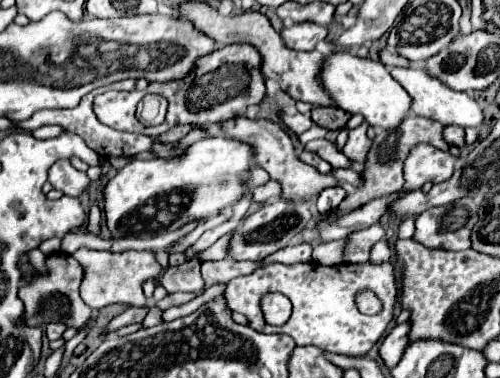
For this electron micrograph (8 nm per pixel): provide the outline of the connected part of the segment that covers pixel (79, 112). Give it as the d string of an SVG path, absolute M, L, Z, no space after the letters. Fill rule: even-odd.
M123 79L123 81L117 81L115 85L107 85L107 87L99 87L99 89L89 91L89 93L81 99L81 103L79 103L77 107L73 107L73 109L51 109L51 111L43 109L43 111L37 111L37 113L33 113L29 119L21 121L19 127L27 129L27 131L33 131L33 129L37 129L37 127L41 127L41 125L55 123L55 125L61 125L65 131L71 131L71 133L81 135L81 137L85 139L85 143L87 143L91 149L95 149L101 157L133 157L133 155L137 155L137 153L141 153L141 151L149 151L149 147L153 147L153 137L135 135L135 133L121 133L121 131L115 131L115 129L111 129L111 127L99 123L99 119L93 115L93 99L95 99L95 95L105 93L105 91L109 91L109 89L113 89L113 87L115 87L117 91L119 91L119 89L123 89L123 91L133 91L133 89L147 89L147 85L149 85L149 83L147 83L145 79Z

